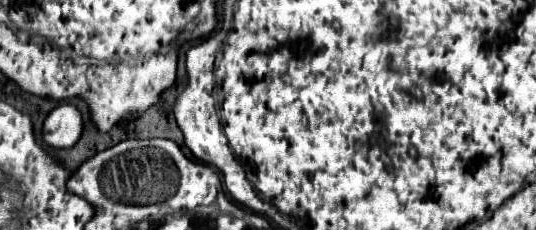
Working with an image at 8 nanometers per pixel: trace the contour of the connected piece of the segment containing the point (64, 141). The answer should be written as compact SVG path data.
M61 104L47 116L41 134L47 146L57 150L67 150L75 146L75 142L81 136L81 130L83 122L79 110L71 104Z

